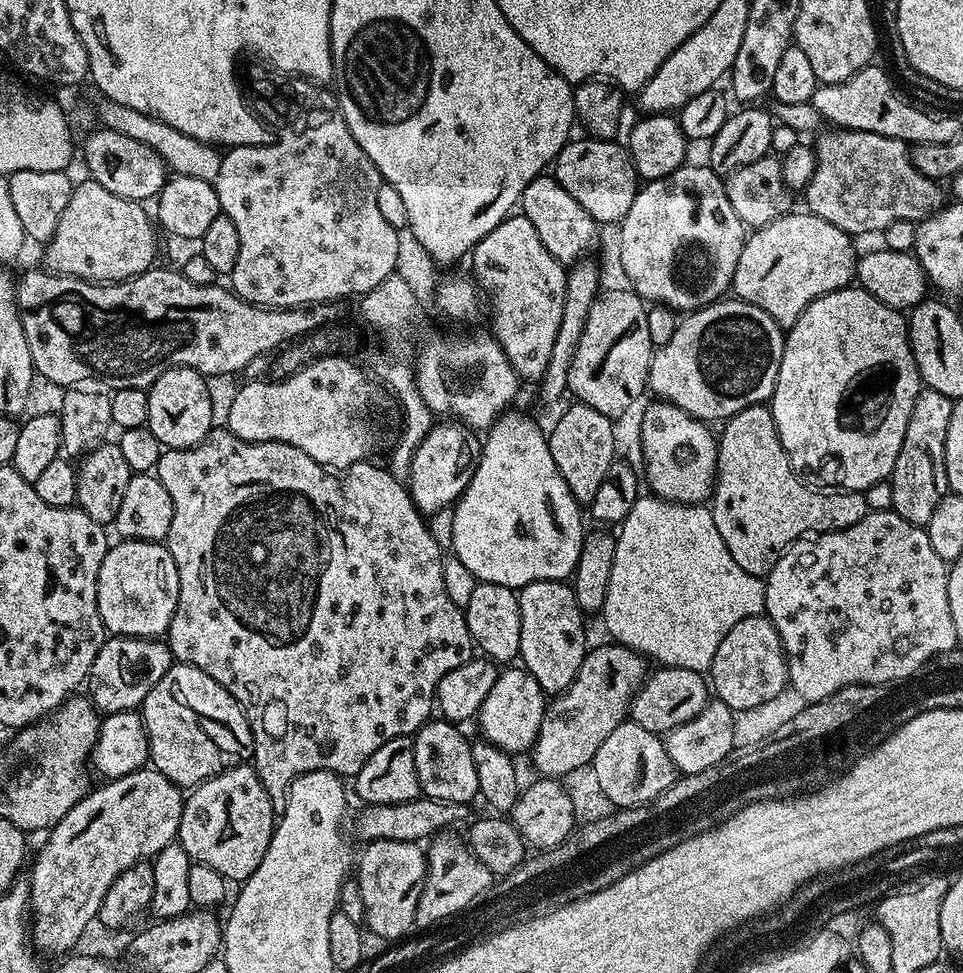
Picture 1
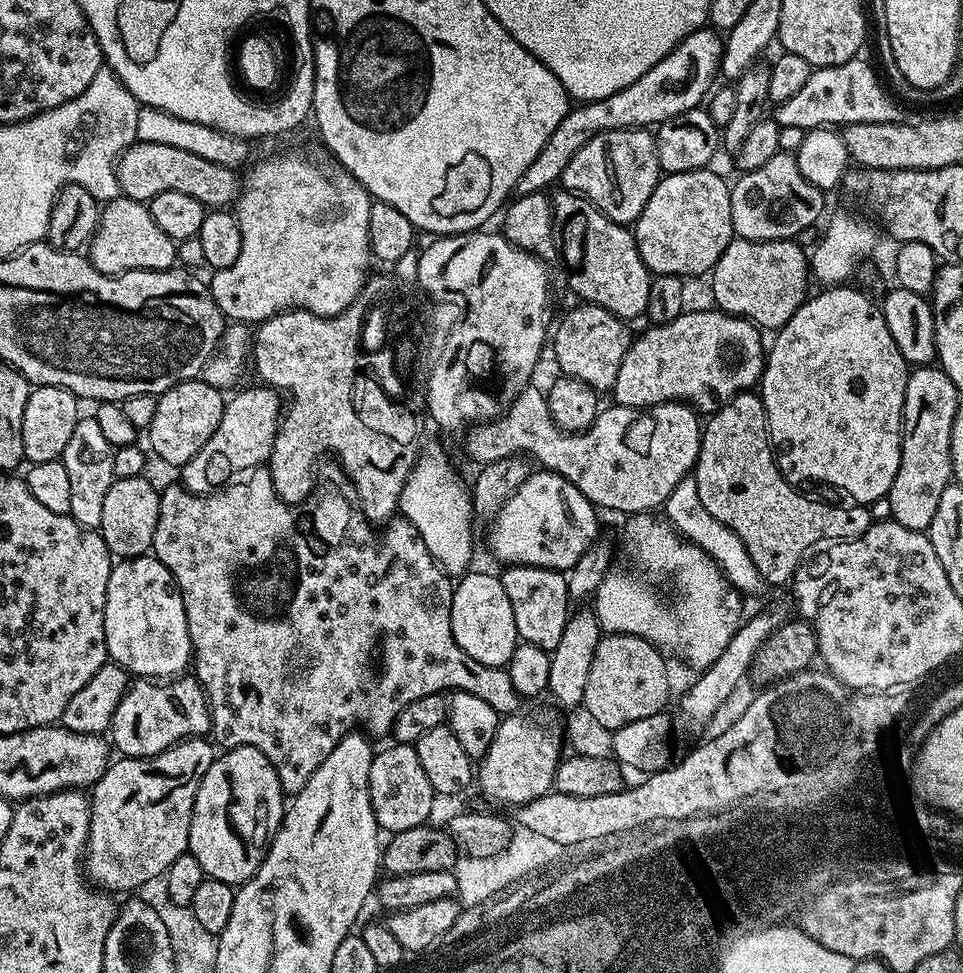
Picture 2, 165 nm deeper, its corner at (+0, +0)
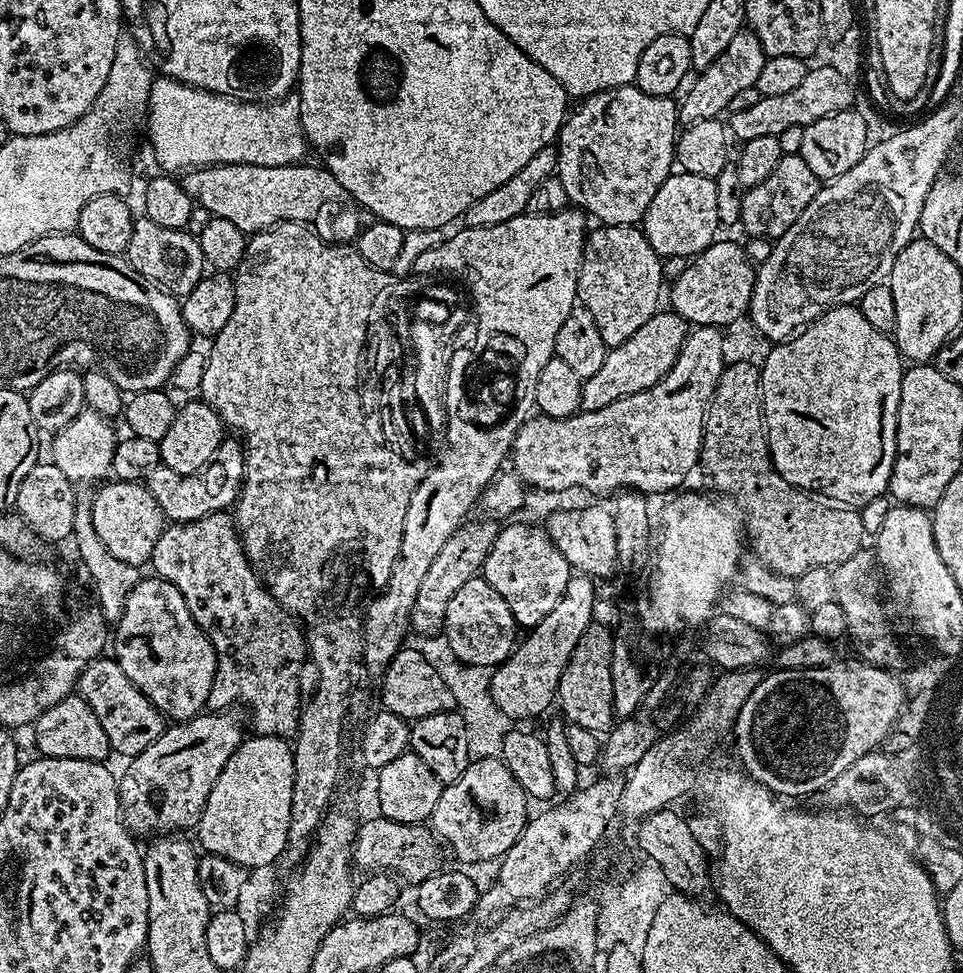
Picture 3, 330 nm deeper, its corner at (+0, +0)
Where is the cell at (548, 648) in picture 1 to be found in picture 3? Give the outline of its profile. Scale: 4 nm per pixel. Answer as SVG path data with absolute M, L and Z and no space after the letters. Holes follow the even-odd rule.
M516 522L505 523L494 538L494 546L490 546L490 554L482 569L482 579L494 586L494 590L498 590L502 598L506 598L506 606L510 606L510 614L514 614L517 625L521 629L530 630L538 626L538 622L542 622L542 618L546 618L550 610L554 610L558 598L562 598L562 590L566 590L566 582L570 582L574 575L574 569L566 562L566 558L562 558L562 550L554 546L554 542L548 536L547 527L512 523Z

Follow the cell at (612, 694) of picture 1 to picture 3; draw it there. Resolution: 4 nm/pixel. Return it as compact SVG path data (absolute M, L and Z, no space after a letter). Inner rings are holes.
M495 756L476 758L469 763L462 778L441 787L430 827L465 865L492 862L503 857L524 832L524 825L530 819L528 804L529 797L525 796L503 760Z

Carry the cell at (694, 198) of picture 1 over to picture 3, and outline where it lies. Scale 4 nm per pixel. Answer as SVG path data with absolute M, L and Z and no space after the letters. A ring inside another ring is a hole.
M677 171L658 186L654 202L646 210L642 221L644 237L662 258L666 256L697 256L717 239L722 225L718 218L716 181L711 176L699 176Z

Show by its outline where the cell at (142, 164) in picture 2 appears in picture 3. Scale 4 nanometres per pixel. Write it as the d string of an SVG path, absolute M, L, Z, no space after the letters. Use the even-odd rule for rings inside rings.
M308 163L286 166L215 164L183 173L182 183L195 207L205 208L211 216L226 218L226 222L234 222L234 226L246 234L262 232L275 224L302 224L327 244L351 245L362 227L360 205L327 168L319 163Z

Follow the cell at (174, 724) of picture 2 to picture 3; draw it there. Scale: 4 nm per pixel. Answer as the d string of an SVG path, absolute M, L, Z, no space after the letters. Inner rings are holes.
M115 658L92 660L86 670L82 670L78 694L88 703L90 710L94 710L94 718L102 722L109 749L115 755L117 752L123 758L137 756L164 733L165 717L136 689L134 682L126 678L122 666L118 666Z

